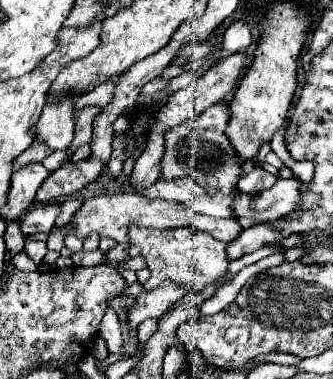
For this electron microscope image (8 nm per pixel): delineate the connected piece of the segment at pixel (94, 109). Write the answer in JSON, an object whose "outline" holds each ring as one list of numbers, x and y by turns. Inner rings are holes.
{"outline":[[84,106,76,118,76,136,74,142,70,145,70,152,75,152,82,144,90,142,92,136,92,122,96,118,96,114,102,110,102,106]]}

